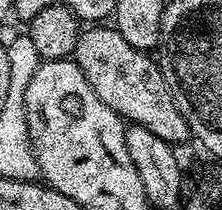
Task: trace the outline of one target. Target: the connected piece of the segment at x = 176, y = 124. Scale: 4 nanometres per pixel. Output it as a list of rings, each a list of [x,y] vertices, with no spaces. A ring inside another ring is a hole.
[[[96,24],[81,31],[73,61],[107,107],[129,123],[150,128],[173,146],[191,139],[191,130],[162,76],[159,63],[145,51],[126,43],[115,27]]]

